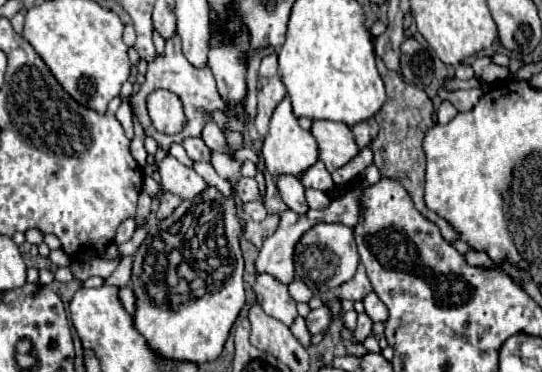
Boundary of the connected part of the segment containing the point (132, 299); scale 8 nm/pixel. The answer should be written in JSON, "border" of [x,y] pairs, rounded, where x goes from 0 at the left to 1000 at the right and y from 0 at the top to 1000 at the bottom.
{"border":[[[229,769],[229,774],[221,780],[221,806],[225,806],[229,828],[232,828],[240,844],[251,839],[251,796],[247,796],[247,785],[244,785],[240,769]]]}

